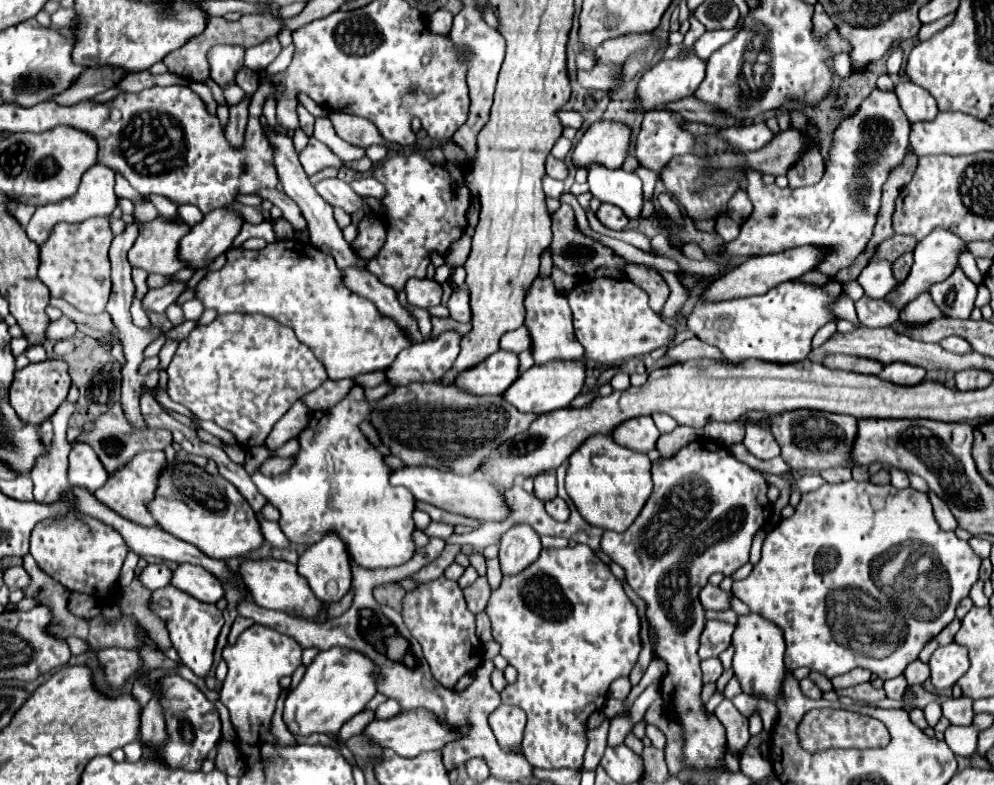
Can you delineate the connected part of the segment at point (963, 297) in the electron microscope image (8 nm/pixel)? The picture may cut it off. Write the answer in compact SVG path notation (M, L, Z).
M956 269L952 277L930 287L930 295L934 303L940 307L940 311L944 311L946 317L954 317L954 319L970 317L974 309L976 293L978 293L976 285L964 275L962 269Z

